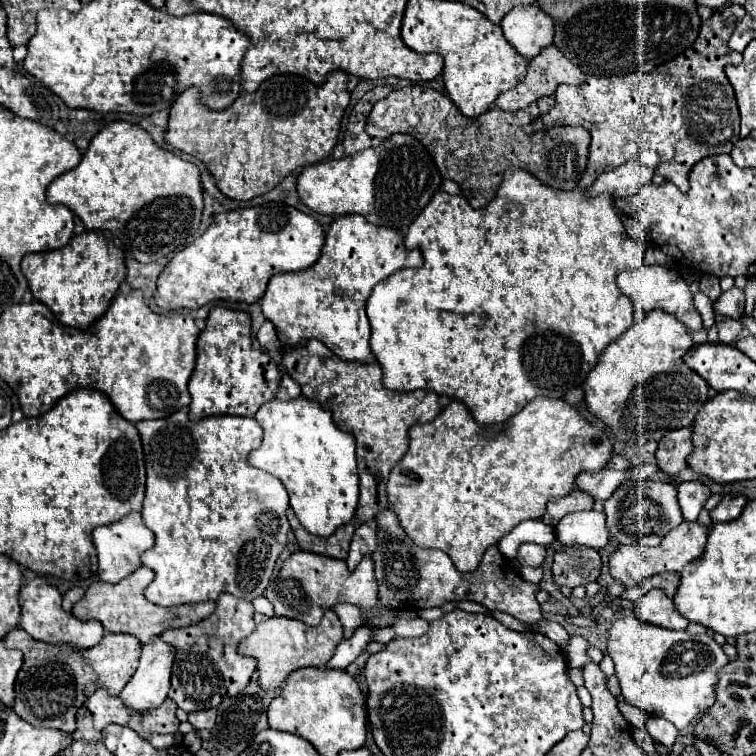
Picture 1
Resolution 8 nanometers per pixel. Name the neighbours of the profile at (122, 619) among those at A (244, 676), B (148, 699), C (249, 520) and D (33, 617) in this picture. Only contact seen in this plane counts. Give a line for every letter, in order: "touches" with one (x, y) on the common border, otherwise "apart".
A: touches (192, 623)
B: touches (152, 638)
C: touches (164, 605)
D: touches (88, 619)

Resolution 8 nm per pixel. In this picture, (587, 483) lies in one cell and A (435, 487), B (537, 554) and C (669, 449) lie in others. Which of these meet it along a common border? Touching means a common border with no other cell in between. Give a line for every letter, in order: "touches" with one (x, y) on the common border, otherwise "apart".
A: touches (589, 471)
B: apart
C: apart

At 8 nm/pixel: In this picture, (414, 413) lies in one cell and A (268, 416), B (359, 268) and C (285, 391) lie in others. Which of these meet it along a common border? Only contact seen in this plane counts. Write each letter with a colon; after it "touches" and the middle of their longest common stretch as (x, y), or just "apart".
A: touches (354, 444)
B: touches (337, 355)
C: touches (295, 381)

